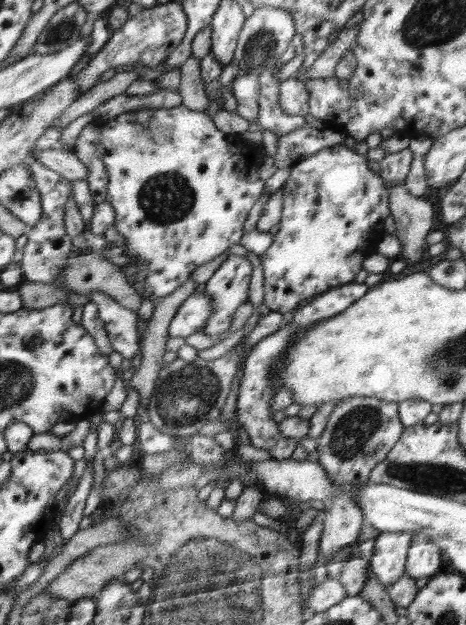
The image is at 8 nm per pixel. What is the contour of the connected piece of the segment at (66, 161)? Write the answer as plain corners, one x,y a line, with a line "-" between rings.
35,147
31,150
31,159
43,163
43,166
58,172
66,178
67,181
84,180
89,174
89,169
79,157
73,154
67,154
60,148
48,148
37,150

